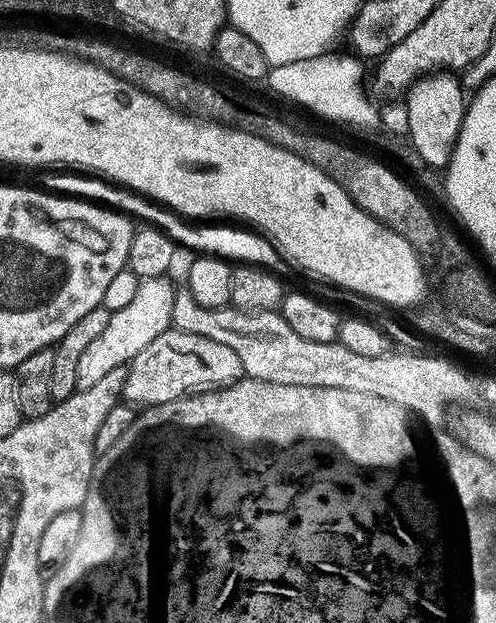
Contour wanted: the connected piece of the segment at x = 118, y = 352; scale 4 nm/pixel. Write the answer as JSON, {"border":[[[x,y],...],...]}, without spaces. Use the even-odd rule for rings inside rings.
{"border":[[[168,276],[146,277],[140,282],[135,296],[127,307],[110,312],[109,322],[99,336],[90,343],[79,358],[77,373],[77,388],[86,389],[95,383],[100,383],[110,371],[120,365],[128,366],[129,362],[147,347],[147,343],[153,342],[157,336],[163,335],[173,324],[173,299],[175,288],[169,282]]]}

